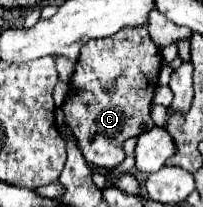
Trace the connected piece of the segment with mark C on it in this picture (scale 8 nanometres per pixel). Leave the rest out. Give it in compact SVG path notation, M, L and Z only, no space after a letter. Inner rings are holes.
M147 23L143 27L123 27L123 31L117 31L111 37L91 39L83 45L83 51L75 63L75 73L69 81L69 93L65 97L63 111L77 137L77 147L91 167L109 169L119 165L125 159L123 141L155 127L149 111L157 87L161 61L161 47L151 39Z

